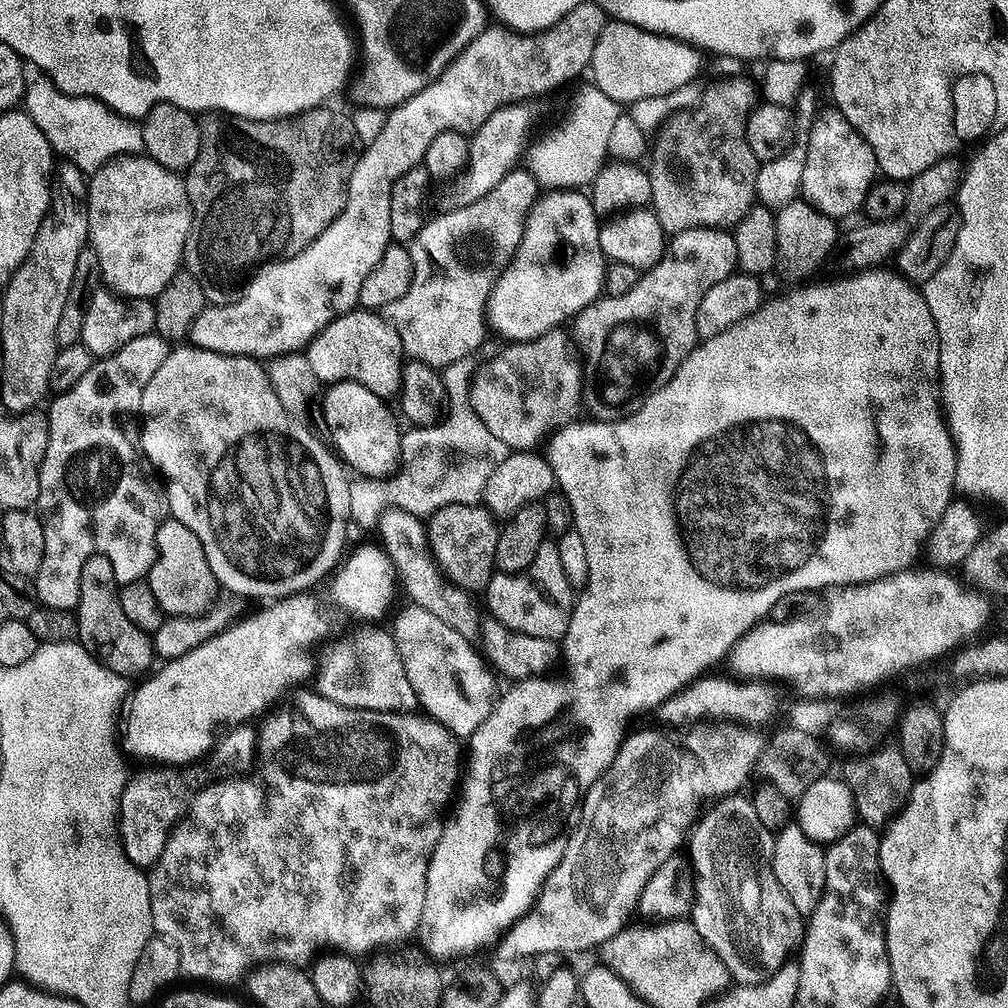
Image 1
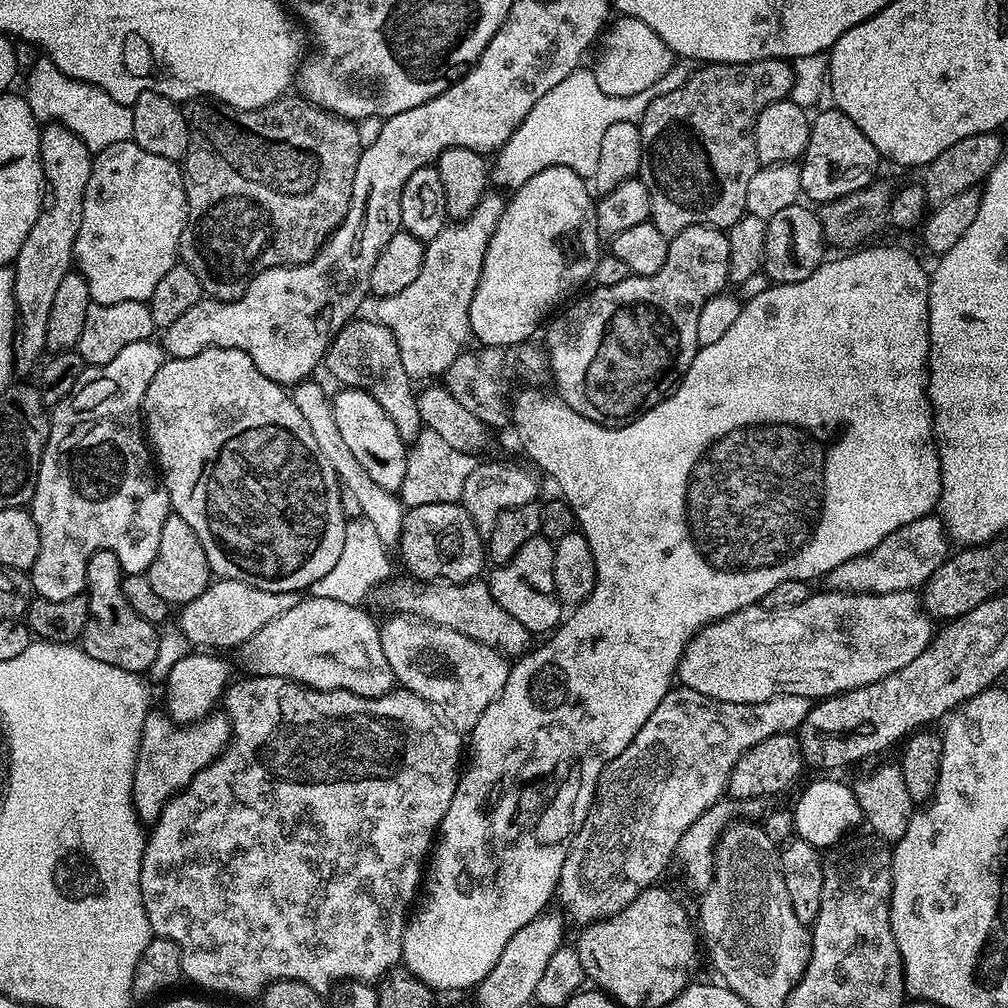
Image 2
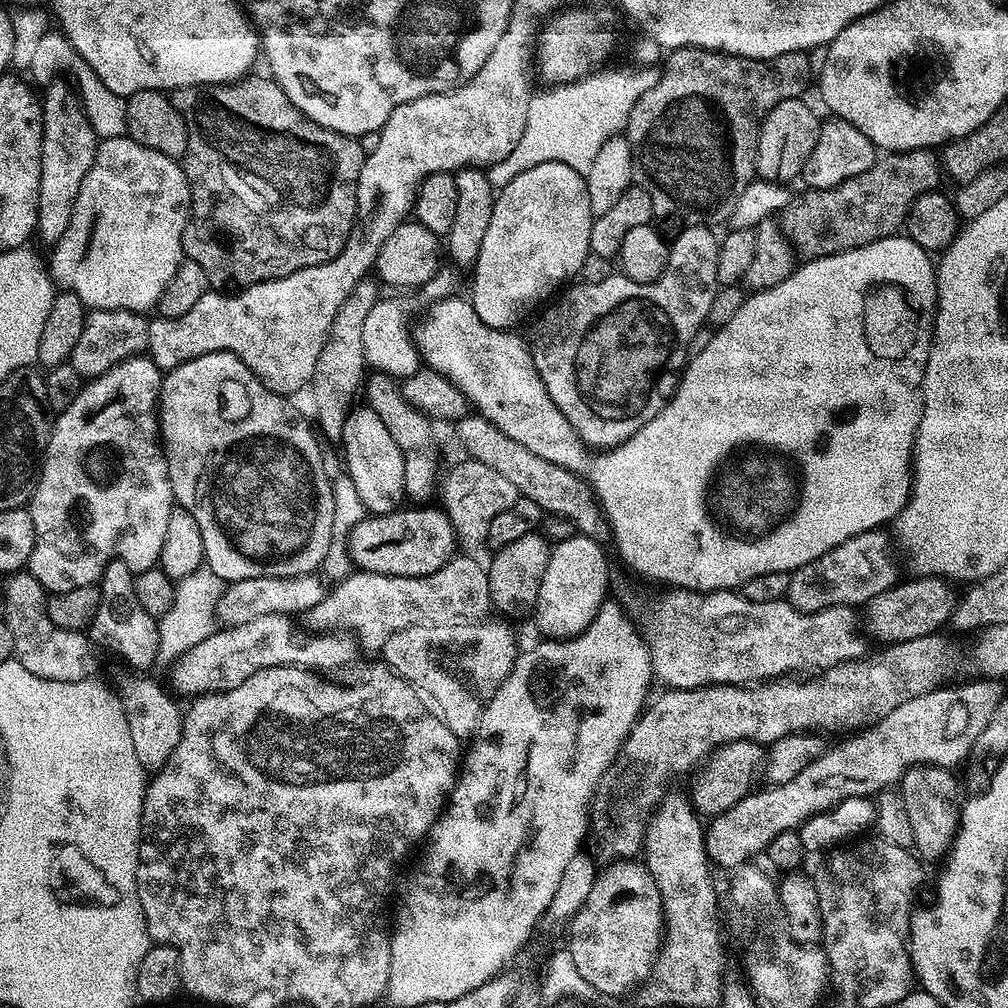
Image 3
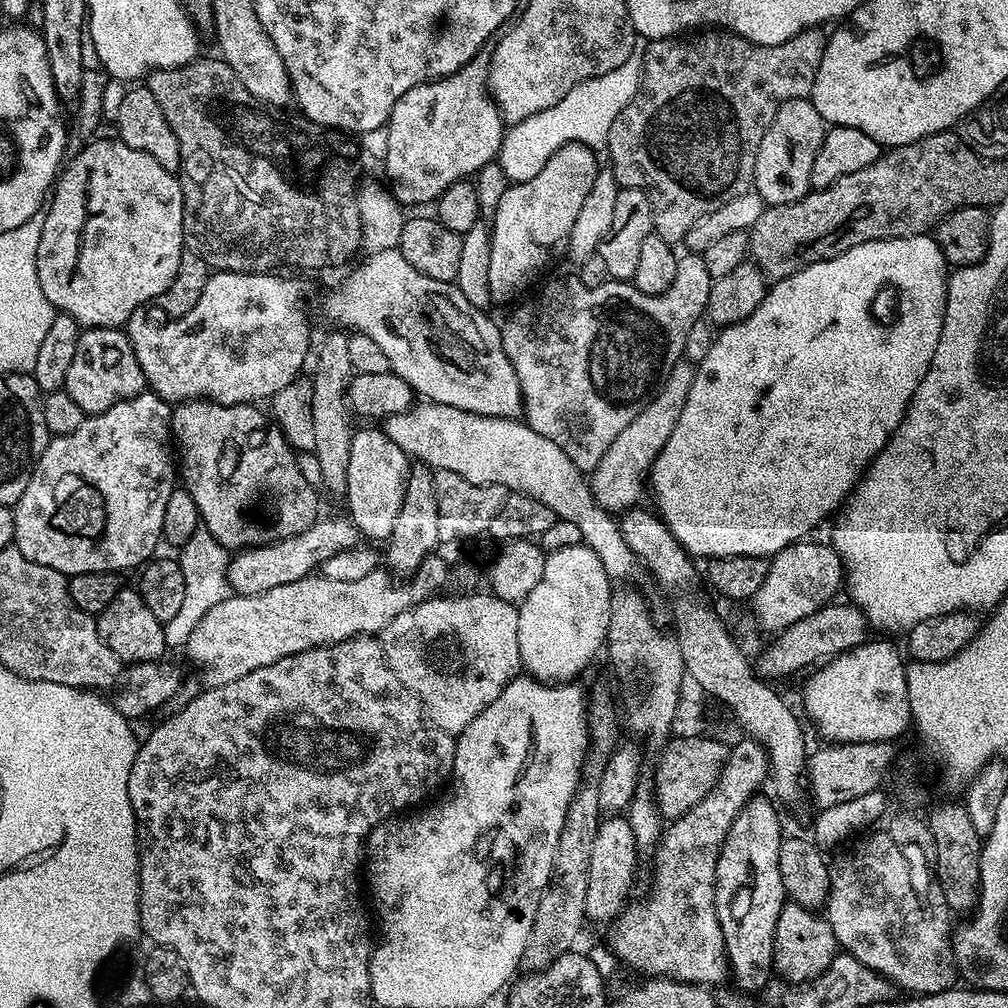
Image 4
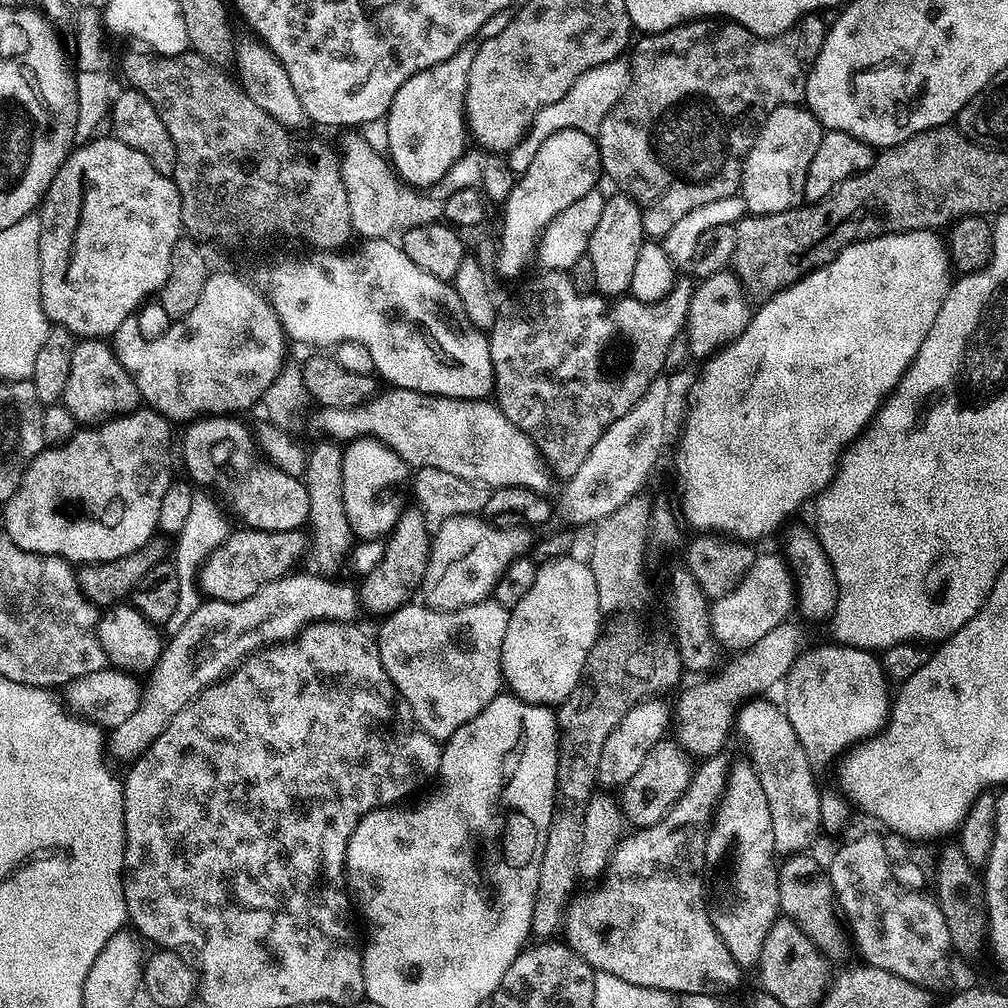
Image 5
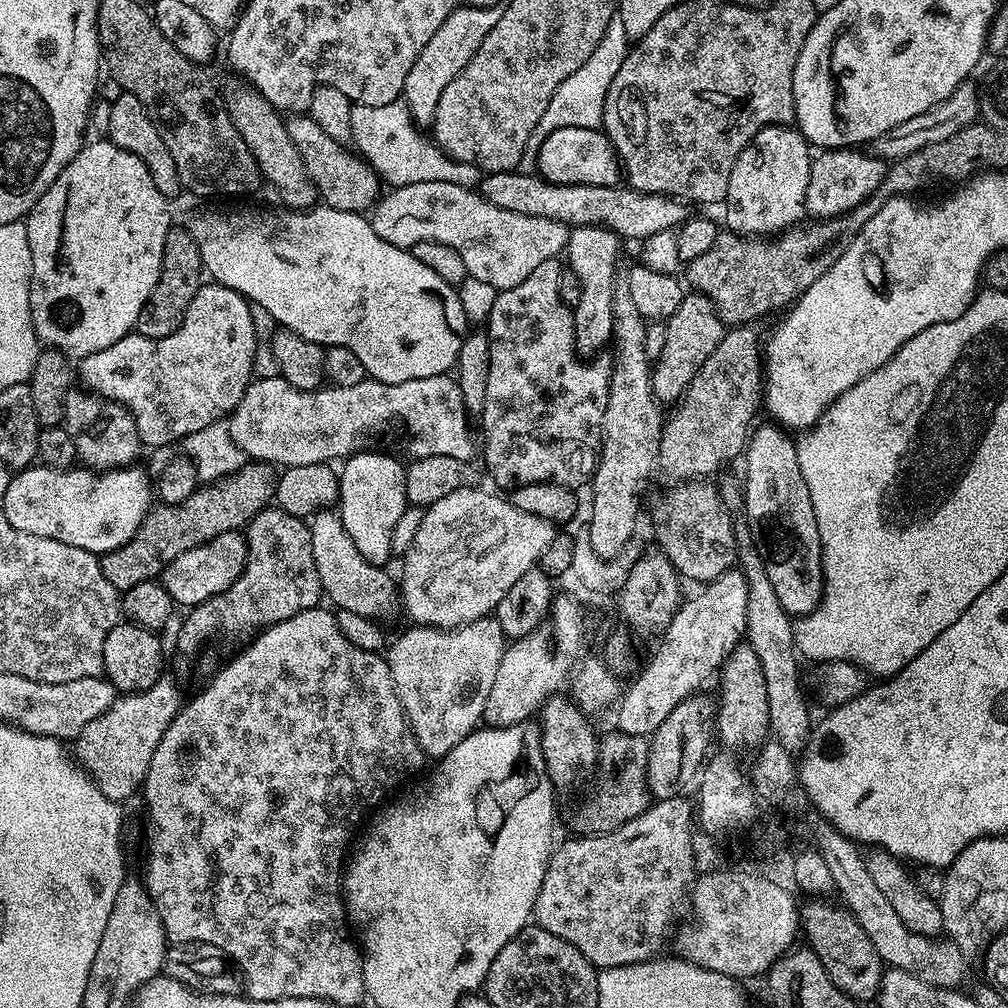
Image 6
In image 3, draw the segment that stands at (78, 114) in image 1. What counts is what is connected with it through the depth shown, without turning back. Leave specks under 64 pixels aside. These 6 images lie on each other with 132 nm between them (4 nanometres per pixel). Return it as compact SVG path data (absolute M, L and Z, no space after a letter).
M59 30L44 31L27 71L40 83L40 86L51 84L57 74L69 72L69 74L64 74L70 77L76 93L80 95L80 101L86 110L86 118L90 118L90 126L96 137L100 140L109 140L128 134L128 127L126 126L127 99L114 94L114 90L110 90L110 86L106 86L106 82L102 82L102 78L98 78L98 74L94 74L94 70L90 70L88 63L78 55L63 32Z

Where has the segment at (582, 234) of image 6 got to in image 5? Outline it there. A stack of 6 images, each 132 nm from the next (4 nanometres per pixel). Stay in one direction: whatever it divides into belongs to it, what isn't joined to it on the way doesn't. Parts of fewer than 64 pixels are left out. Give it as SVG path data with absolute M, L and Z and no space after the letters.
M627 194L609 195L604 202L602 218L590 234L587 255L594 262L594 282L596 292L605 298L620 298L628 292L630 278L634 275L634 265L638 259L638 250L646 242L644 223L640 208Z

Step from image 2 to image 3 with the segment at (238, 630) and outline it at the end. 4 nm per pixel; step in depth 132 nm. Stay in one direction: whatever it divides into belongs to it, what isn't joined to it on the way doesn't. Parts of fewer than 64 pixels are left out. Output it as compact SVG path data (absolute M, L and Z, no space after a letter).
M308 573L306 575L292 576L263 576L262 578L248 578L238 581L233 581L226 589L219 600L217 617L229 627L244 625L246 622L252 622L254 618L266 617L267 614L275 616L287 615L295 616L294 614L307 614L310 609L313 609L318 602L322 602L322 598L327 596L328 584L327 581L319 573Z

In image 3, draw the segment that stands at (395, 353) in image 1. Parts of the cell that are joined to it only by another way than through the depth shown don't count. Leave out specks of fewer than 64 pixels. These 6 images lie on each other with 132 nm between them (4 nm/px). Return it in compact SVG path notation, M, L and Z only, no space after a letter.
M373 371L366 380L366 392L368 388L367 407L372 408L378 414L378 418L382 418L382 422L386 426L386 430L390 430L390 438L394 438L394 442L398 442L398 450L402 450L402 462L404 463L404 495L413 505L424 506L429 503L428 500L432 495L438 492L438 477L440 472L440 452L436 449L436 432L433 421L429 420L423 412L417 411L416 408L410 406L403 395L400 393L400 384L391 376L387 376L384 372Z

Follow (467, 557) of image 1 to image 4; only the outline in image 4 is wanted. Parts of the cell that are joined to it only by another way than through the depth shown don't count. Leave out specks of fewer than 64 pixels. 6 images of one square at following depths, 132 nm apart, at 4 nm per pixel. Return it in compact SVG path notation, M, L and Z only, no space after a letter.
M341 516L333 520L317 518L302 534L279 540L274 545L263 544L259 548L245 549L233 555L228 562L228 584L231 591L238 596L257 596L266 590L274 590L274 586L298 582L313 575L327 559L356 548L361 543L361 534L351 519Z

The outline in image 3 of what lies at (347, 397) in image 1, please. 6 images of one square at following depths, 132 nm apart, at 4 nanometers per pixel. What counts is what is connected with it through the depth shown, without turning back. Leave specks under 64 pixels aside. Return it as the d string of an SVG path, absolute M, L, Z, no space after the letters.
M367 406L353 407L344 423L343 444L344 460L348 463L346 473L353 479L365 509L378 516L397 511L406 500L402 450L398 450L398 442L390 438L390 430L386 430L382 418L378 418L374 409Z

